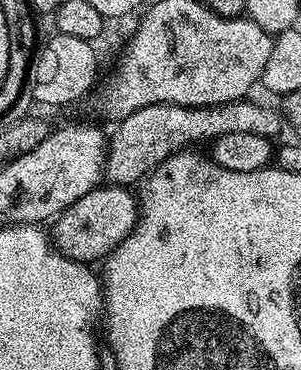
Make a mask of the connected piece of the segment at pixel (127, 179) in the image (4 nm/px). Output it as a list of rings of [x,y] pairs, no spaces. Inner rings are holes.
[[[254,100],[228,102],[218,106],[168,106],[151,104],[131,112],[131,116],[116,123],[117,131],[108,139],[105,158],[104,181],[114,186],[133,188],[153,170],[182,148],[193,148],[196,142],[212,143],[214,138],[231,132],[251,132],[270,140],[283,130],[283,114],[280,109],[260,106]]]

